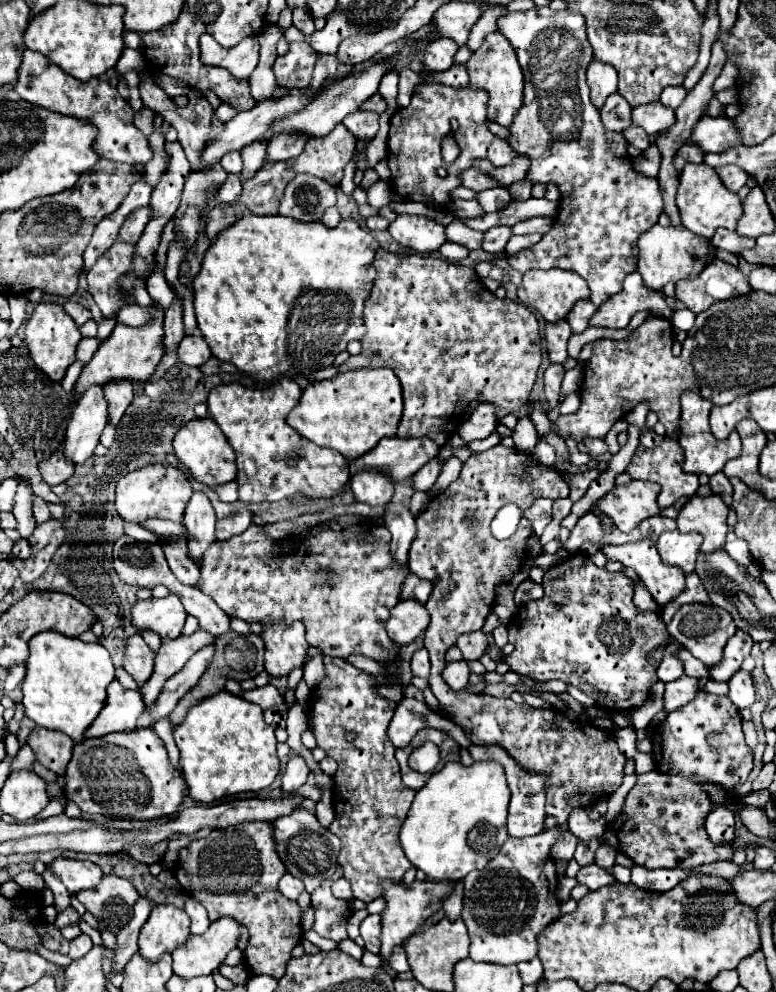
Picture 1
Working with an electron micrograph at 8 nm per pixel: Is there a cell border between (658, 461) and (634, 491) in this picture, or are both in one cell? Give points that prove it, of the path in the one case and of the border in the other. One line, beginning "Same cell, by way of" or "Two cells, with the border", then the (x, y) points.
Two cells, with the border (633, 480), (656, 482), (657, 484), (659, 484), (659, 486), (661, 487), (661, 493), (660, 496), (657, 498), (657, 504), (659, 505), (660, 510)

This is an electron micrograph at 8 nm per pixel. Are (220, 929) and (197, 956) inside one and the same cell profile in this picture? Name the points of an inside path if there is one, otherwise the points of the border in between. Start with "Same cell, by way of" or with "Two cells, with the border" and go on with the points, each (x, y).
Same cell, by way of (213, 947)

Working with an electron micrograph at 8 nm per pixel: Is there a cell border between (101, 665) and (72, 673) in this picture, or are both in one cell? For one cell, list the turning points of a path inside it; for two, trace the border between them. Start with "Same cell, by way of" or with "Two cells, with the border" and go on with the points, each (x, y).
Same cell, by way of (87, 672)

